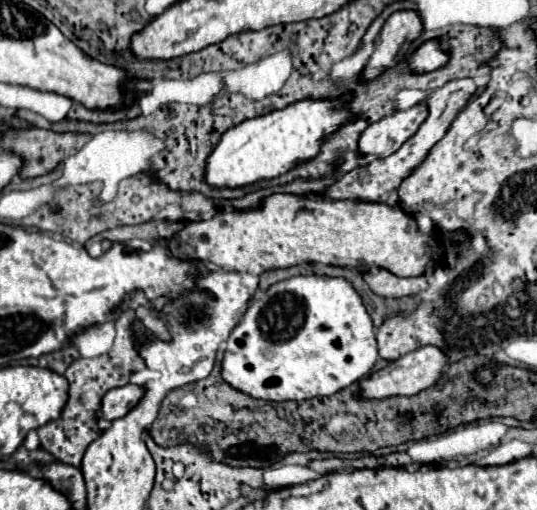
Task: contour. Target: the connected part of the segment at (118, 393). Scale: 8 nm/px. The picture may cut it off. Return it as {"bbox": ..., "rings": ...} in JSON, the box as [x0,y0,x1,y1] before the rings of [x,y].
{"bbox":[101,383,145,421],"rings":[[[133,383],[111,389],[103,397],[103,403],[101,403],[103,419],[113,421],[113,419],[119,419],[119,417],[127,415],[141,401],[143,395],[145,395],[145,389],[141,385],[133,385]]]}

